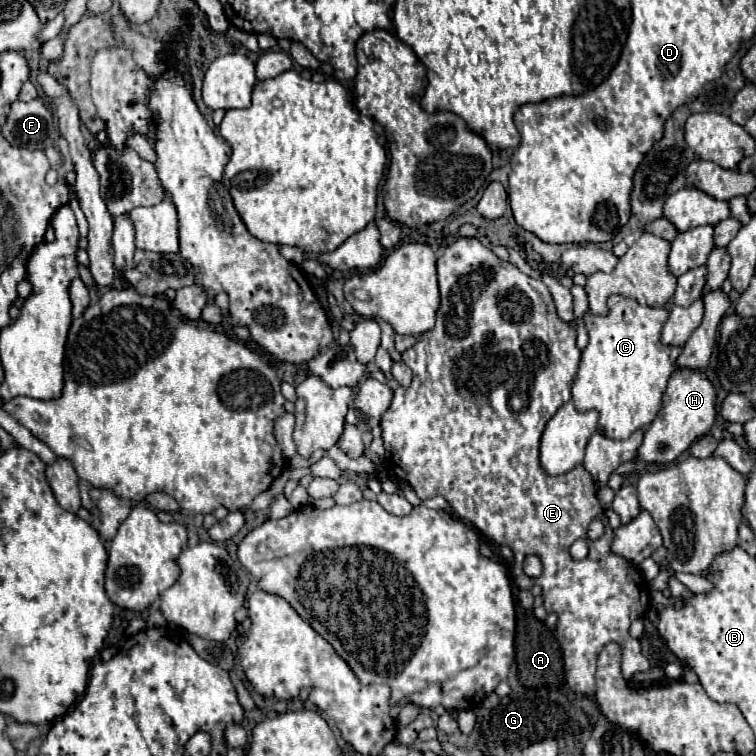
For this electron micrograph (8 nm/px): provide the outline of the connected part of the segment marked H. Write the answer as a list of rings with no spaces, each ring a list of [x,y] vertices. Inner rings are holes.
[[[676,370],[668,388],[662,396],[662,408],[654,422],[644,430],[642,446],[638,448],[638,458],[648,464],[670,464],[678,460],[692,442],[702,438],[714,424],[716,418],[716,390],[708,382],[708,378],[698,370]]]

